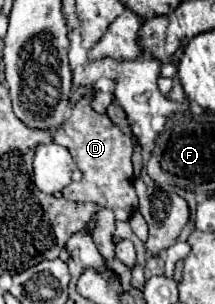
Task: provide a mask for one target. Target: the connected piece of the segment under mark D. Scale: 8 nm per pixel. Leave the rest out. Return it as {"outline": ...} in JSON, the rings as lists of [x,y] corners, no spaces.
{"outline":[[[84,94],[74,106],[70,120],[64,122],[56,134],[54,142],[66,146],[74,158],[74,164],[82,170],[80,182],[70,182],[62,196],[68,200],[84,200],[84,202],[98,202],[110,208],[116,214],[116,220],[128,220],[132,212],[138,208],[138,196],[132,184],[132,152],[134,140],[132,136],[124,134],[106,114],[98,114],[92,108],[92,96]]]}

